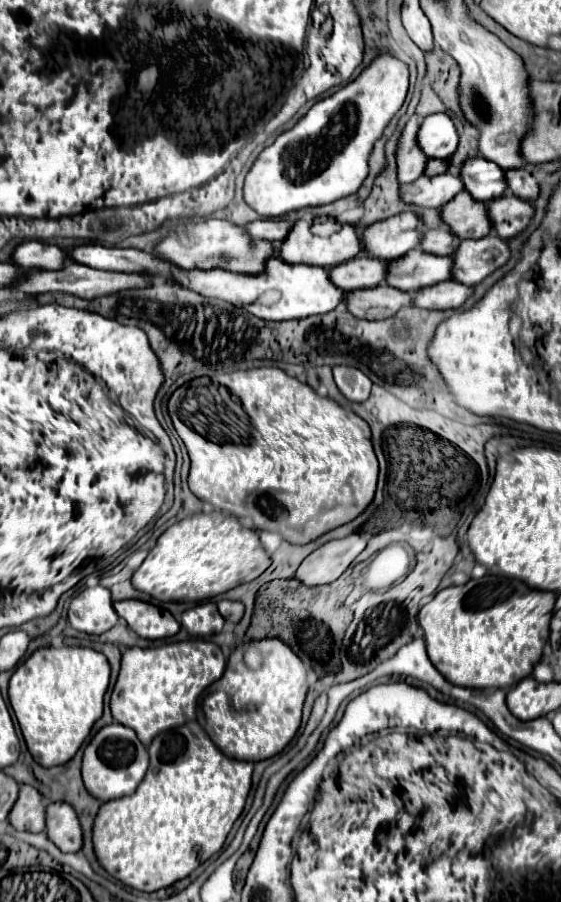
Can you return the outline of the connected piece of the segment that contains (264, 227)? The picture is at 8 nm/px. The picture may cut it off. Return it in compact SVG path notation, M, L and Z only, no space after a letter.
M254 221L246 225L252 239L270 239L278 243L282 243L288 237L290 227L294 227L294 223L290 221Z

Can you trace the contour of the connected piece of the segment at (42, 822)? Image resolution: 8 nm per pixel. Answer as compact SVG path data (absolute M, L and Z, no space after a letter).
M20 785L20 797L10 811L10 825L16 831L42 833L46 829L46 805L32 785Z

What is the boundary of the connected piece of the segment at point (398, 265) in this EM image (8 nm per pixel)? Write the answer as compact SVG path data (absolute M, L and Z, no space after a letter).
M414 249L404 255L404 259L396 259L390 263L386 283L396 289L414 293L434 283L452 281L452 271L452 257L438 257L422 249Z

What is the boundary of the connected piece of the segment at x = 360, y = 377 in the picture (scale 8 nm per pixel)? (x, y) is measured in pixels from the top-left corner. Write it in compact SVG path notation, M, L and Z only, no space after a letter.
M336 365L332 371L334 371L334 381L346 399L354 403L362 403L370 397L372 381L362 371L358 371L356 367L344 367L344 365Z

